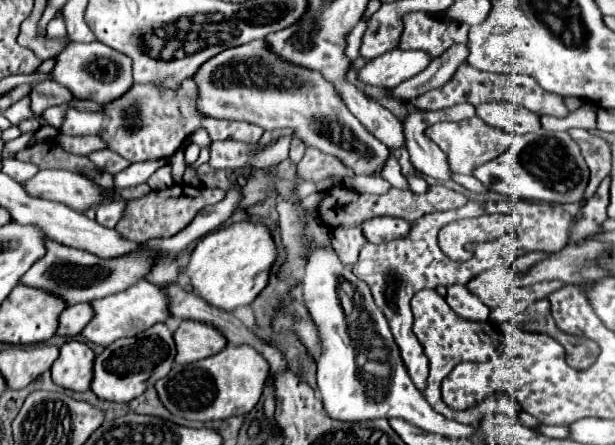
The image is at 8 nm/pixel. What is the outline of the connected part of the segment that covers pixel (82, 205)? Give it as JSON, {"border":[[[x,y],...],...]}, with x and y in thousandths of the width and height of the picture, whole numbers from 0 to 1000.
{"border":[[[65,382],[52,409],[39,413],[39,422],[52,440],[101,454],[124,476],[156,472],[159,463],[195,445],[185,422],[166,422],[114,382]]]}

